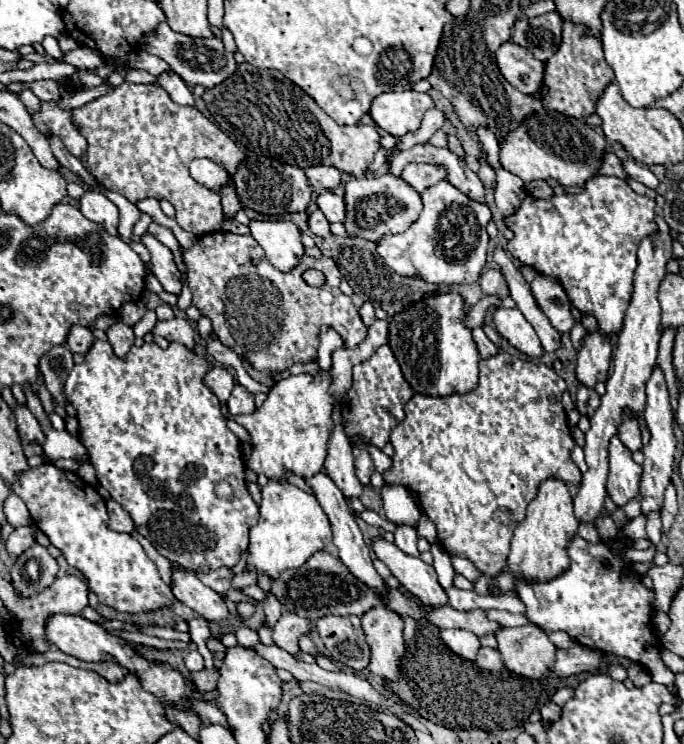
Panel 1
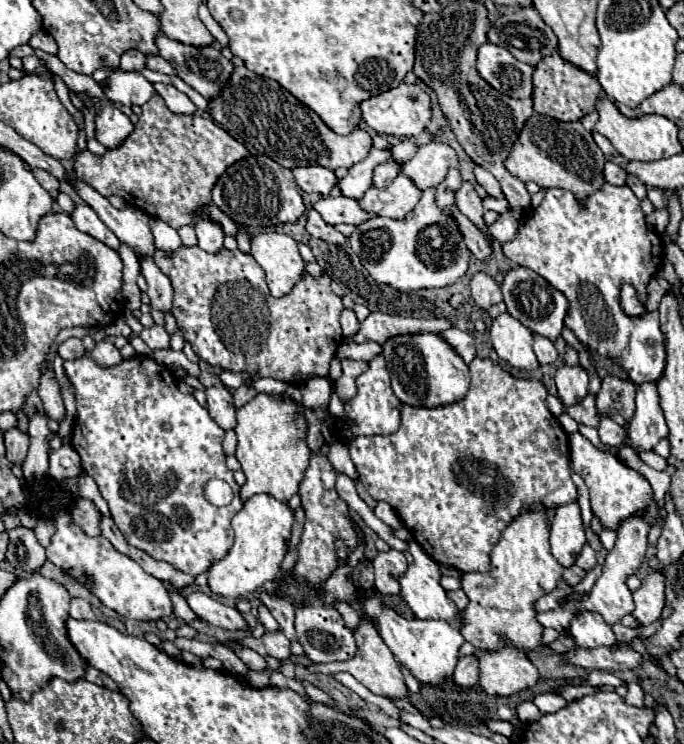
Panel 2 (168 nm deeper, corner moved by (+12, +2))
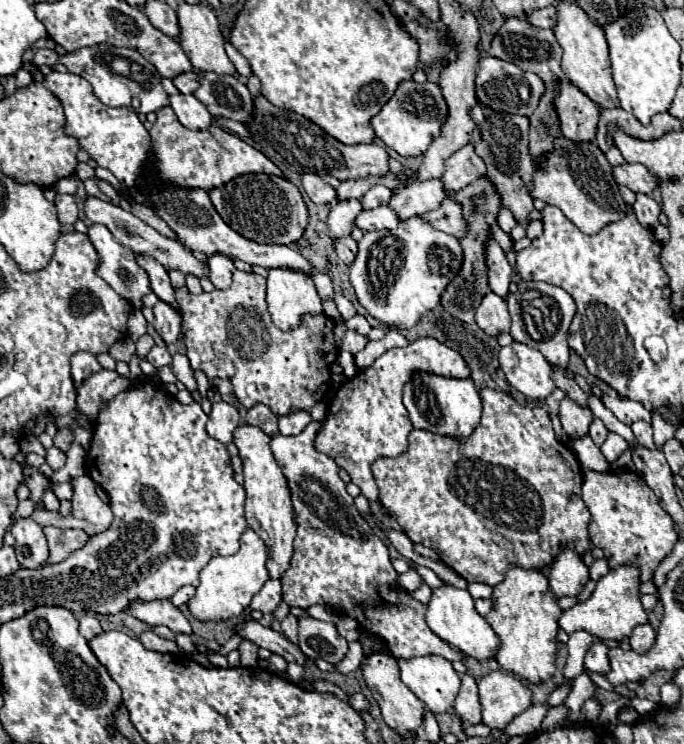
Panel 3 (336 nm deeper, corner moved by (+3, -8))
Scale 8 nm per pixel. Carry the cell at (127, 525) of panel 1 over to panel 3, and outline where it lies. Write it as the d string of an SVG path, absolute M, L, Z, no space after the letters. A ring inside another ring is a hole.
M45 526L45 536L49 544L49 564L63 562L73 550L79 550L89 540L83 530L61 530L55 526Z

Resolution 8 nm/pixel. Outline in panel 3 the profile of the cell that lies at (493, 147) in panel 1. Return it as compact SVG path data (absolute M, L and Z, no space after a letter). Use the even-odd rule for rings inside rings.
M503 206L501 208L501 214L499 214L499 218L497 218L497 222L499 222L499 226L501 226L501 230L509 236L511 234L511 230L513 230L513 226L517 224L515 222L515 218L513 218L513 214L509 214L509 210Z

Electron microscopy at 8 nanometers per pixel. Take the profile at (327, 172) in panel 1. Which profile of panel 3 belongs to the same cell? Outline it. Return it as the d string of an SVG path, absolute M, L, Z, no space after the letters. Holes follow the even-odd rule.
M303 174L301 184L315 204L331 204L337 198L337 192L329 184L325 184L317 174Z

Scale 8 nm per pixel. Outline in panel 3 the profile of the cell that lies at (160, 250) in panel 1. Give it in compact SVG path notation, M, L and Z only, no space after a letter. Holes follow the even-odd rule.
M157 302L153 308L155 314L155 330L165 340L167 346L175 344L181 338L181 314L173 310L173 306L165 306L165 302Z

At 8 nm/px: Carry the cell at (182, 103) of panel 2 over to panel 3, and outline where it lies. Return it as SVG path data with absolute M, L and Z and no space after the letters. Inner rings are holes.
M175 94L169 98L171 108L175 110L179 122L189 130L207 130L213 124L213 116L209 110L195 98L185 94Z

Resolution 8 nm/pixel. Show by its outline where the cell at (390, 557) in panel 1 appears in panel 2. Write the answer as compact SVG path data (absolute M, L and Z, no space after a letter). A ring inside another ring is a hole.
M416 542L410 544L410 554L412 554L414 560L408 564L408 570L398 578L402 600L416 614L416 618L458 622L460 620L460 610L452 604L452 600L446 596L446 590L440 586L440 576L442 576L440 574L440 566Z

